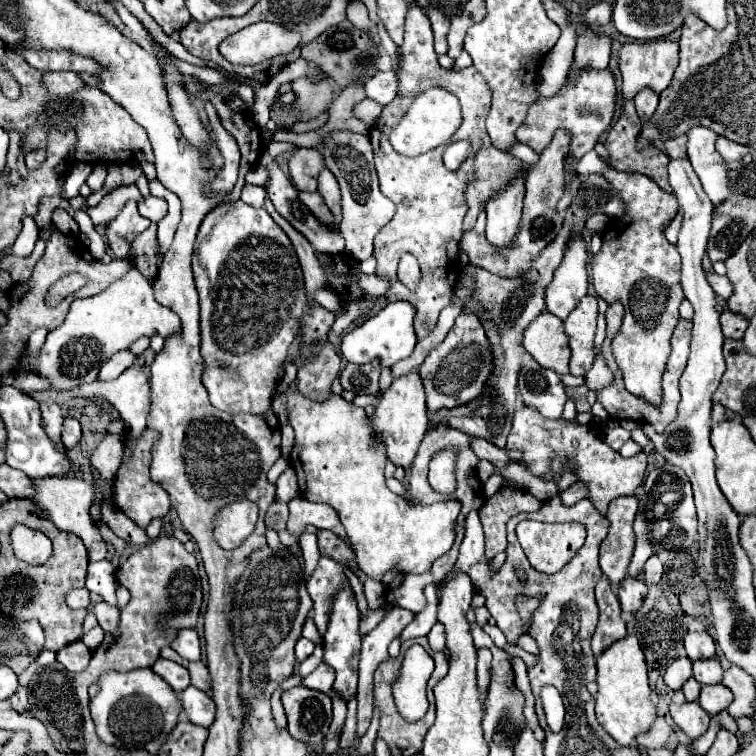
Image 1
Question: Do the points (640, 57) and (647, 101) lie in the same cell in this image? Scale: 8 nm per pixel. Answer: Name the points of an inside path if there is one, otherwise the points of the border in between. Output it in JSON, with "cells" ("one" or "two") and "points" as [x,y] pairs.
{"cells":"two","points":[[633,99],[634,96],[636,96],[636,94],[638,94],[638,92],[642,90],[642,88],[652,89],[654,92],[657,92],[660,95]]}

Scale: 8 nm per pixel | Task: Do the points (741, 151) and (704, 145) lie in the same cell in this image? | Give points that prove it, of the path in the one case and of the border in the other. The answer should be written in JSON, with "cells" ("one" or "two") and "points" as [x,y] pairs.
{"cells":"two","points":[[719,135],[715,143],[716,150],[720,153],[720,156],[723,158],[723,161],[725,161],[725,163],[727,163],[727,165],[730,167]]}

